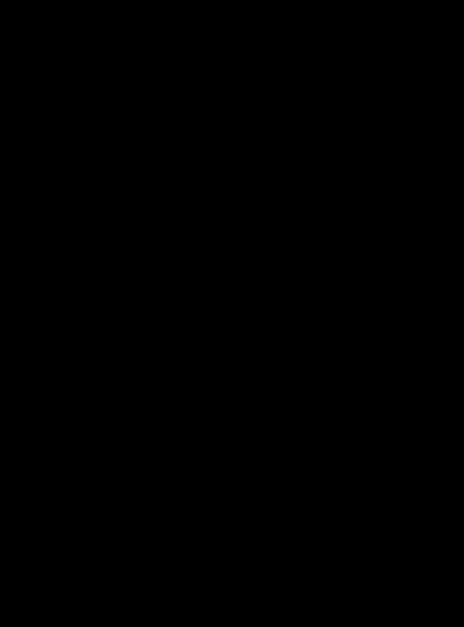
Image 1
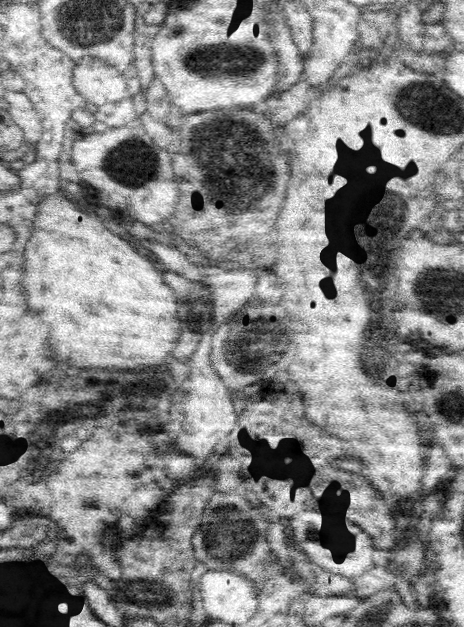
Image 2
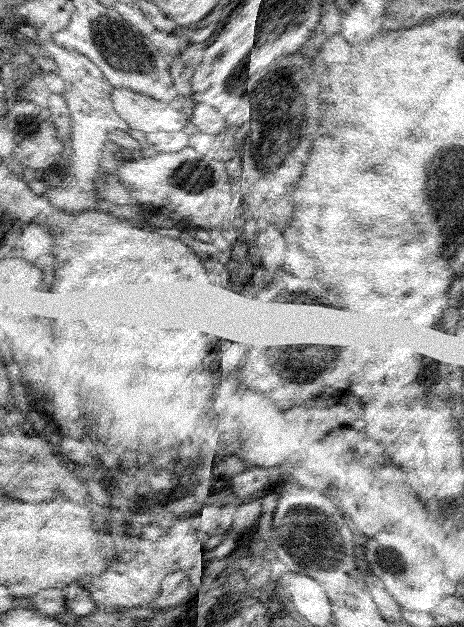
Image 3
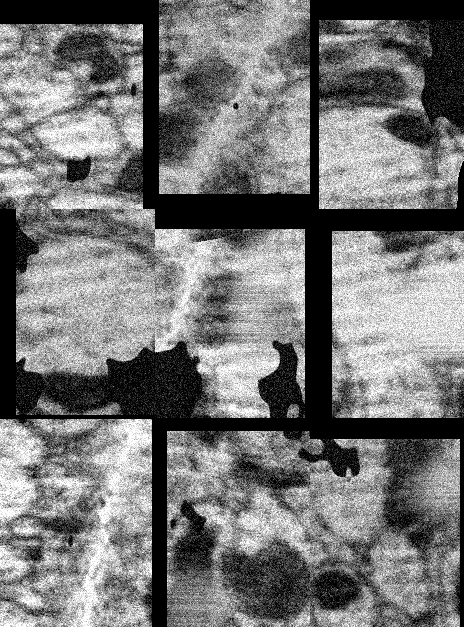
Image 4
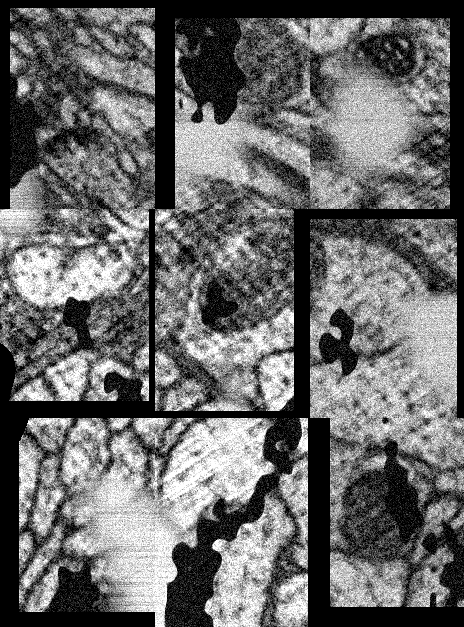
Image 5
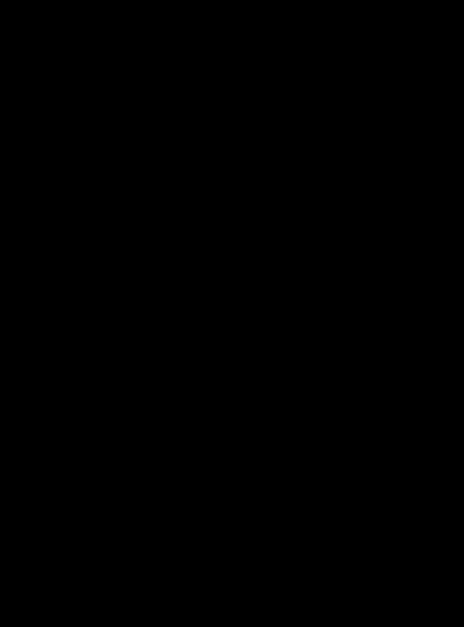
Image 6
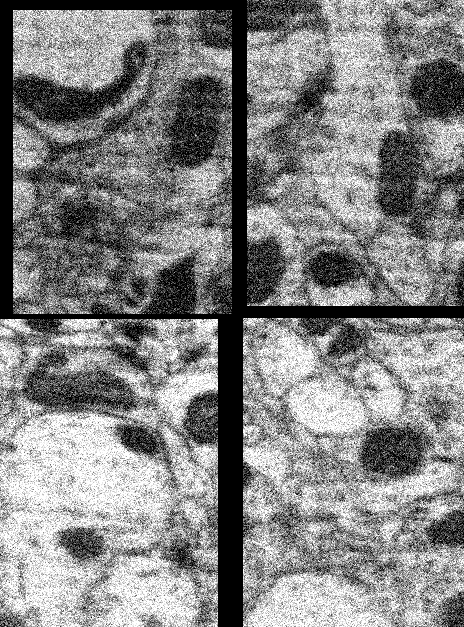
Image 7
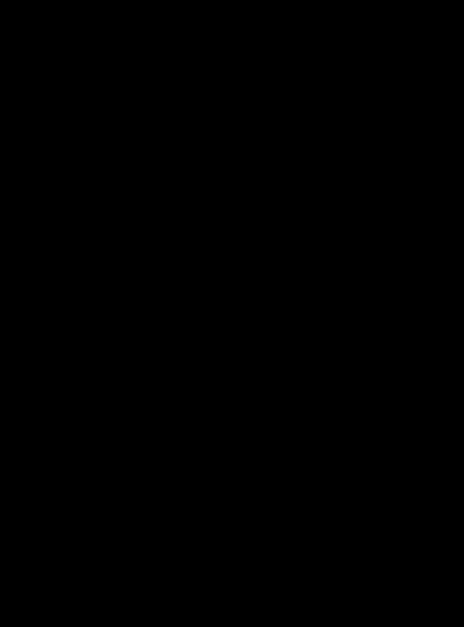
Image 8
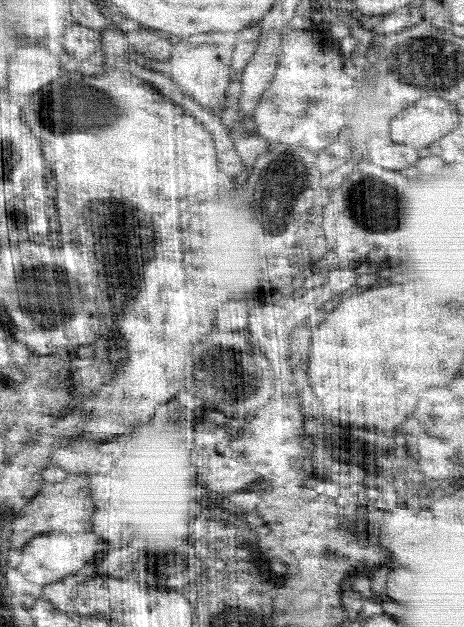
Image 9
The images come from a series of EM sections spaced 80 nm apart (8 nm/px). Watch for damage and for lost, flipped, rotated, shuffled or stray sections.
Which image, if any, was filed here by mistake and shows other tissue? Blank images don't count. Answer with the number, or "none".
5

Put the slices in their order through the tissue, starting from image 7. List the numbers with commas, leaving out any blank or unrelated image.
7, 4, 3, 2, 9

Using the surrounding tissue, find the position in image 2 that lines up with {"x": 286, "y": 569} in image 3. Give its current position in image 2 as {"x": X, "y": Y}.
{"x": 201, "y": 572}

